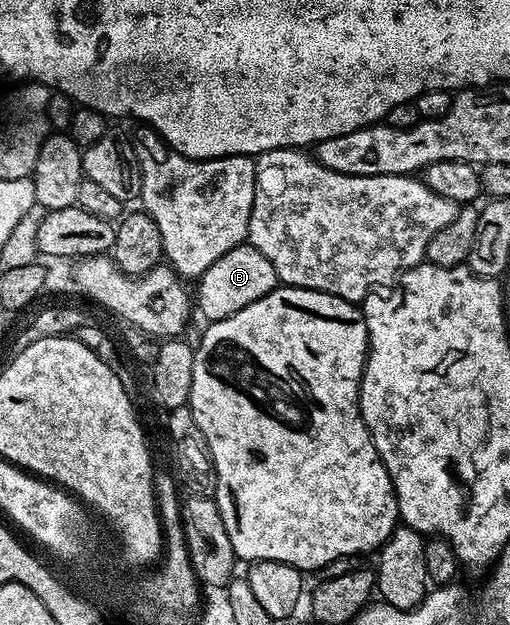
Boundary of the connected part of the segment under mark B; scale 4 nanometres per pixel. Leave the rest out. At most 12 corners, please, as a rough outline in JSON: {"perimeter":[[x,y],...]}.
{"perimeter":[[247,242],[201,274],[194,304],[230,318],[278,287],[274,266]]}

